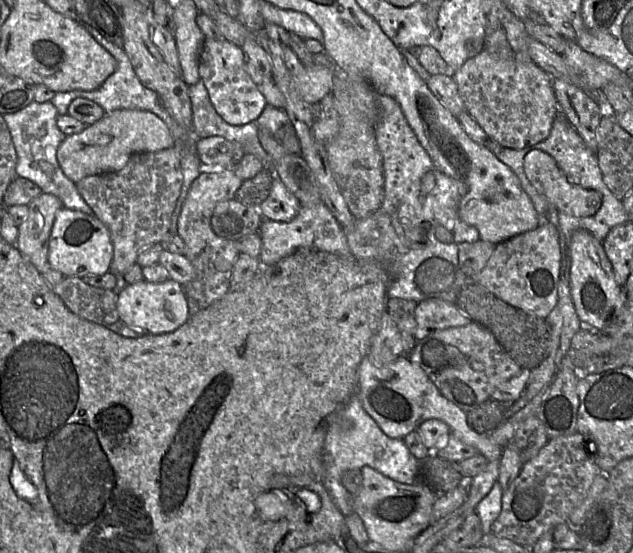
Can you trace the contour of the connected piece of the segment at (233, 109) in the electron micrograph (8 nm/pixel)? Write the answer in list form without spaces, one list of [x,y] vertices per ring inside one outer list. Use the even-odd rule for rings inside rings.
[[[204,39],[198,65],[200,79],[218,115],[231,125],[255,122],[267,106],[264,95],[247,73],[245,63],[241,47],[226,39]]]

